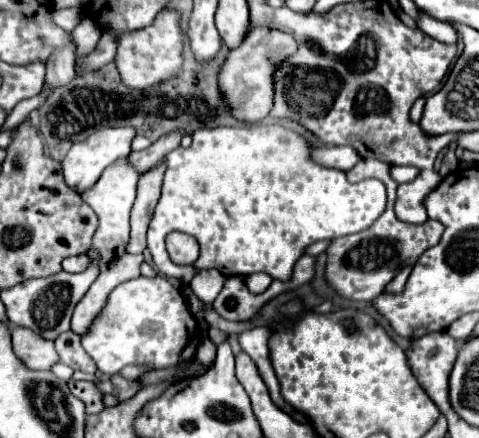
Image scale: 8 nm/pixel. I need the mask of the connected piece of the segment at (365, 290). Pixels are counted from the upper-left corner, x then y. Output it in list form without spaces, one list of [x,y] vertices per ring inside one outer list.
[[[360,160],[352,170],[346,172],[348,182],[360,182],[366,178],[382,180],[388,188],[388,206],[386,206],[386,212],[382,214],[380,222],[374,222],[368,230],[362,230],[358,234],[334,238],[326,250],[324,278],[326,278],[328,288],[332,288],[336,292],[336,296],[340,296],[342,300],[372,300],[372,298],[376,298],[380,292],[384,292],[386,284],[398,274],[398,270],[404,264],[414,264],[418,260],[418,256],[424,250],[432,248],[444,232],[444,224],[440,224],[436,220],[428,220],[426,224],[414,226],[414,224],[406,224],[396,218],[394,205],[398,184],[390,178],[388,170],[390,170],[390,166],[386,162]]]

